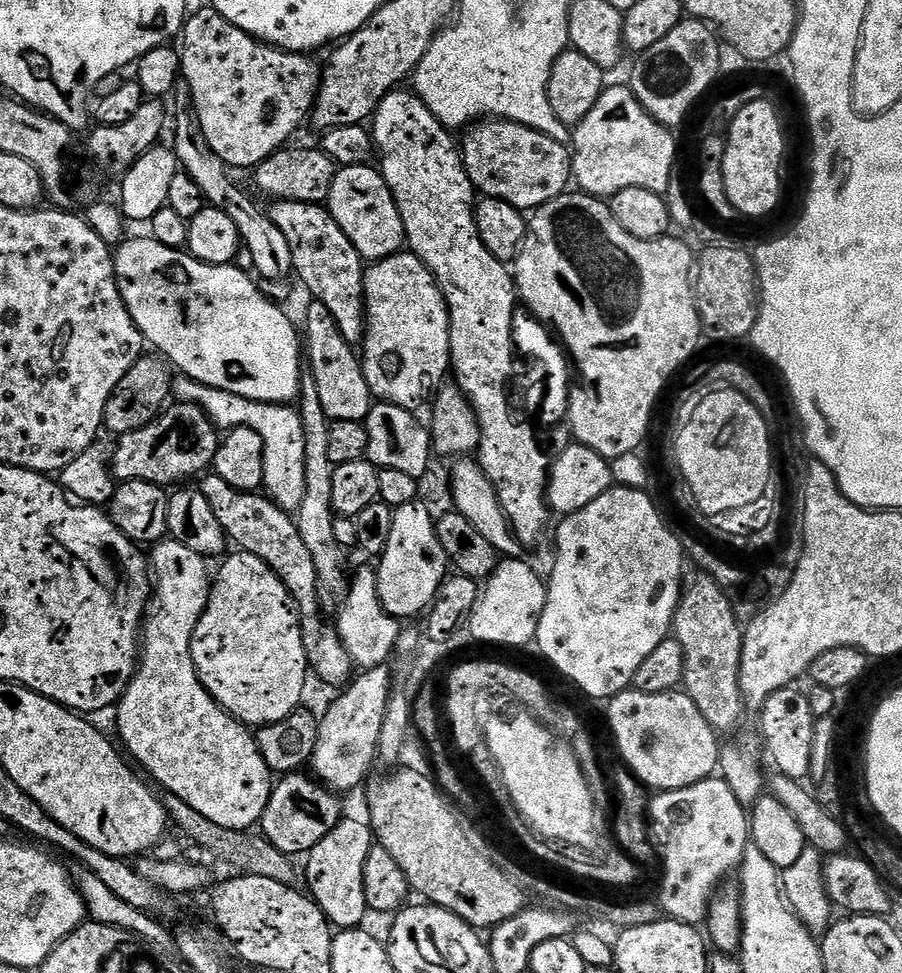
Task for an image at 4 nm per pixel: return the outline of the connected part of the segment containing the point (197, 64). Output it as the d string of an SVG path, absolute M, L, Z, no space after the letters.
M205 6L191 13L184 21L178 37L180 73L183 83L188 83L192 95L191 107L200 124L200 132L210 150L229 169L255 169L289 143L288 140L309 119L320 90L321 65L312 61L311 55L287 52L256 40L246 30L238 30L234 22L226 22L215 8Z

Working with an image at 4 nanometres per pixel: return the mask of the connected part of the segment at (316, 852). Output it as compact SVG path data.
M341 819L340 824L334 826L334 830L330 830L330 834L326 834L326 838L322 838L322 842L318 842L318 846L314 846L306 856L307 891L323 910L329 924L340 930L361 927L365 923L364 915L369 915L370 912L366 902L364 871L374 837L371 827L363 819L360 820Z

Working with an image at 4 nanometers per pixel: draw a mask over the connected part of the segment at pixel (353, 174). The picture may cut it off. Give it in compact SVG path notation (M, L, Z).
M367 163L337 167L326 207L334 222L342 226L342 234L346 234L346 238L350 238L350 242L354 244L354 250L358 250L361 260L375 262L401 251L406 241L402 214L398 214L398 206L394 202L394 194L390 194L390 186L379 167L368 167Z

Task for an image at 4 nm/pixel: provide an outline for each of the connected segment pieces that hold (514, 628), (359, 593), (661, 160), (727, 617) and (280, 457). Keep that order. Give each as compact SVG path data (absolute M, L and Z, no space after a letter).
M504 558L483 581L480 596L468 619L467 631L484 644L505 644L508 648L520 648L536 639L538 622L546 606L548 589L545 581L524 561L524 558Z
M371 567L360 568L356 574L354 572L349 594L339 605L339 610L338 631L353 665L360 670L387 665L387 660L393 659L402 624L382 606L376 585L376 573Z
M620 84L605 87L604 93L598 98L598 102L594 102L594 110L590 110L590 114L586 114L586 118L582 118L582 122L575 125L570 132L570 151L572 154L572 178L575 187L581 192L588 193L589 196L598 196L601 198L611 198L617 196L622 190L630 190L631 188L641 188L642 190L650 190L661 194L667 193L672 180L672 167L676 164L676 140L672 137L673 129L671 127L659 124L658 121L650 115L643 106L638 102L638 98L632 93L631 87Z
M701 575L699 579L693 584L691 581L683 589L680 605L676 608L674 639L681 644L684 655L683 691L688 693L694 706L698 706L698 710L702 710L702 718L706 718L706 722L710 722L712 729L717 734L724 734L724 732L734 731L739 726L744 712L746 713L744 696L740 693L740 654L744 633L742 624L736 621L737 609L720 589L718 582L714 582L714 578L706 575Z
M180 378L175 381L174 392L181 401L199 404L209 420L220 430L249 427L261 435L264 454L263 491L269 500L286 512L295 513L306 490L306 442L302 434L302 418L295 407L286 404L263 404L247 400L226 390L199 384L197 380Z

